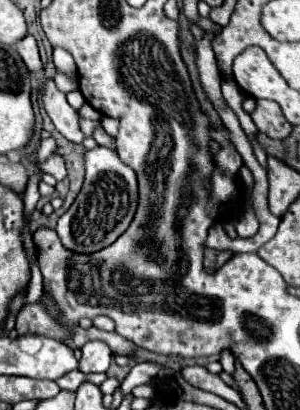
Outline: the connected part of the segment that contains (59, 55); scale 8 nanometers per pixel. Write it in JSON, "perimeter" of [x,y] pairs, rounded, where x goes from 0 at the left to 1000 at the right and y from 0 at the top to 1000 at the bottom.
{"perimeter":[[[200,115],[177,117],[177,154],[187,171],[200,176],[223,176],[230,183],[243,183],[253,176],[253,156],[237,139],[233,129]]]}

